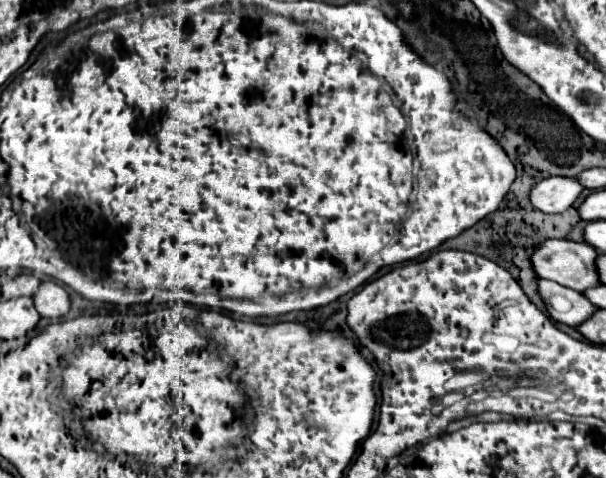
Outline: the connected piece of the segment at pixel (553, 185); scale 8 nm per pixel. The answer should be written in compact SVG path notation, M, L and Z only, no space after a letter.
M550 176L532 188L530 200L542 212L564 212L574 204L582 190L584 186L576 178Z

